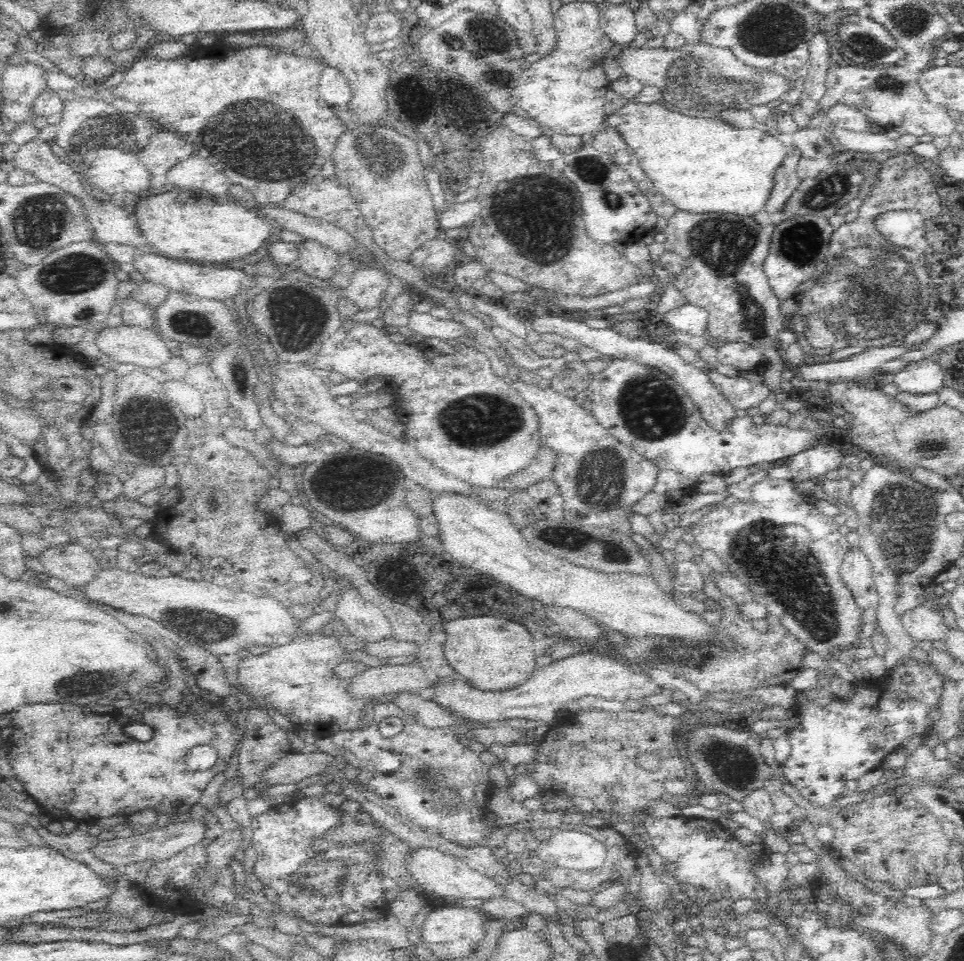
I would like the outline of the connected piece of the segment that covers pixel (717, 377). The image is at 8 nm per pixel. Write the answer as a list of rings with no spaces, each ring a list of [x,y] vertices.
[[[710,367],[707,369],[709,380],[736,409],[758,408],[770,396],[770,388],[764,383],[723,376]]]

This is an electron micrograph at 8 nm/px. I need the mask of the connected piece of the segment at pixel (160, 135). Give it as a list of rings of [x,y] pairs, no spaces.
[[[165,130],[154,133],[149,143],[138,152],[137,158],[152,174],[162,174],[181,160],[196,154],[194,146],[177,134]]]

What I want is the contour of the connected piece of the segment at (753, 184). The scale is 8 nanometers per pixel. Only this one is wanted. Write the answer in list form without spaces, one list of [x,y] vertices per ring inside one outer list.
[[[642,102],[627,103],[605,119],[601,126],[611,126],[624,135],[628,146],[640,160],[647,180],[654,184],[656,192],[672,196],[672,204],[676,210],[692,212],[692,214],[738,214],[738,216],[754,216],[768,202],[774,188],[774,172],[782,166],[784,158],[789,155],[786,144],[774,136],[760,134],[754,128],[730,128],[722,120],[712,118],[692,118],[704,114],[688,114],[674,112],[670,105],[646,104]]]

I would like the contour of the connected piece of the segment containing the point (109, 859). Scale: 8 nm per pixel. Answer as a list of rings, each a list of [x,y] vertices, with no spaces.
[[[190,820],[187,822],[170,823],[154,831],[136,831],[135,835],[130,838],[116,838],[112,840],[98,841],[90,848],[90,853],[106,864],[123,867],[130,862],[145,861],[148,859],[166,859],[174,856],[176,852],[184,850],[188,846],[194,846],[206,842],[206,827],[202,820]]]

